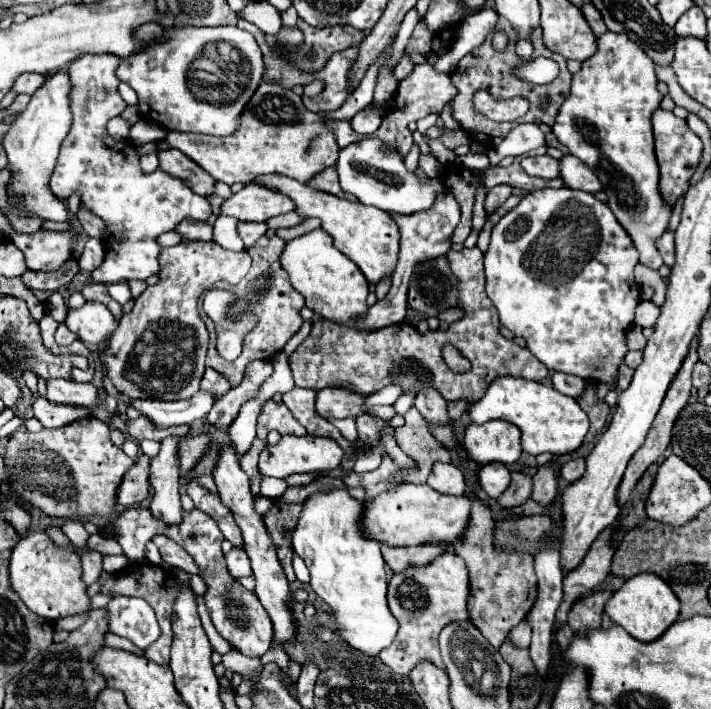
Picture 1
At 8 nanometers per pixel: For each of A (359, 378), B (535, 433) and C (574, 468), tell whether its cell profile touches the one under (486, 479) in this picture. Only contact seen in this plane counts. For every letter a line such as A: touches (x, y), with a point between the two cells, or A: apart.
A: apart
B: apart
C: apart

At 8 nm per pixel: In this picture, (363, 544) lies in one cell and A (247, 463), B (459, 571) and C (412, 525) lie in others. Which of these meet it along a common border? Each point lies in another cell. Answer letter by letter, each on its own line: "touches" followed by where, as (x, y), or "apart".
A: apart
B: touches (392, 616)
C: touches (365, 526)

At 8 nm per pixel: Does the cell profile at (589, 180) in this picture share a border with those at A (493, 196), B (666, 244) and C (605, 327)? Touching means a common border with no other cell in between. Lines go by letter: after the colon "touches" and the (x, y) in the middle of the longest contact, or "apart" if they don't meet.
A: apart
B: apart
C: touches (579, 189)

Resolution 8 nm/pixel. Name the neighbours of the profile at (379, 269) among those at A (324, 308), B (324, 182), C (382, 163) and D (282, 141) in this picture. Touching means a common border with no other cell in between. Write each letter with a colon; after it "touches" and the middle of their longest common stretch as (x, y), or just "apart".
A: touches (345, 255)
B: touches (330, 193)
C: touches (372, 206)
D: touches (280, 174)

